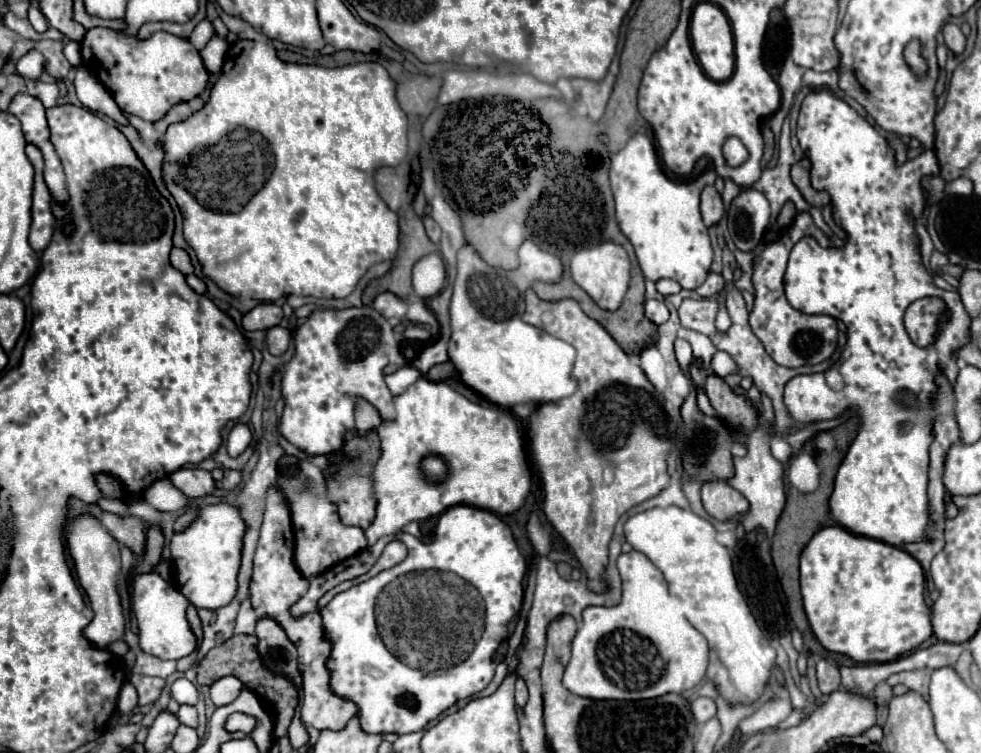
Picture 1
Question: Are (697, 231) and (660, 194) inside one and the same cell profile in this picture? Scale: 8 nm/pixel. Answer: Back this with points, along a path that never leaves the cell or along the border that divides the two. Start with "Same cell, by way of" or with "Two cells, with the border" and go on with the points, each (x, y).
Same cell, by way of (678, 212)

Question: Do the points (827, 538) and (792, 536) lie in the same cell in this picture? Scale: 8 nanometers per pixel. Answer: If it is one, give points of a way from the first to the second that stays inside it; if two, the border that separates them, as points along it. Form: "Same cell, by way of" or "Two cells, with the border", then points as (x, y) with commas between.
Two cells, with the border (807, 617), (800, 591), (800, 557), (807, 544), (811, 541), (811, 538), (819, 530), (835, 524)

